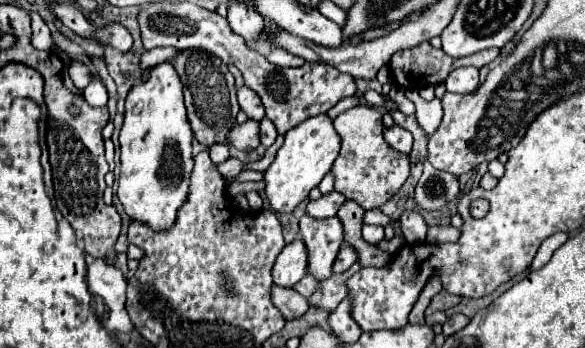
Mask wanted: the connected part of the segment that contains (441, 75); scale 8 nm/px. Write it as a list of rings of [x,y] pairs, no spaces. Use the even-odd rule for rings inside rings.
[[[428,42],[424,44],[418,44],[414,48],[408,48],[408,50],[400,50],[392,56],[390,60],[390,70],[392,70],[392,78],[398,86],[404,86],[404,88],[422,88],[426,84],[440,84],[446,80],[446,76],[458,68],[458,66],[476,66],[480,69],[486,66],[488,62],[492,62],[496,56],[500,54],[498,48],[490,48],[490,50],[482,50],[472,56],[466,56],[466,58],[450,58],[448,54],[444,54],[444,50],[436,50],[432,48]]]

